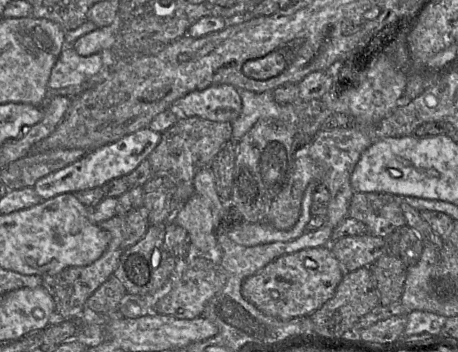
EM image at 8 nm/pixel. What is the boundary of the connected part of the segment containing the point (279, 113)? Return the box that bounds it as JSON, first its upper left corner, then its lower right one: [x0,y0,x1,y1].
[232,89,295,140]

